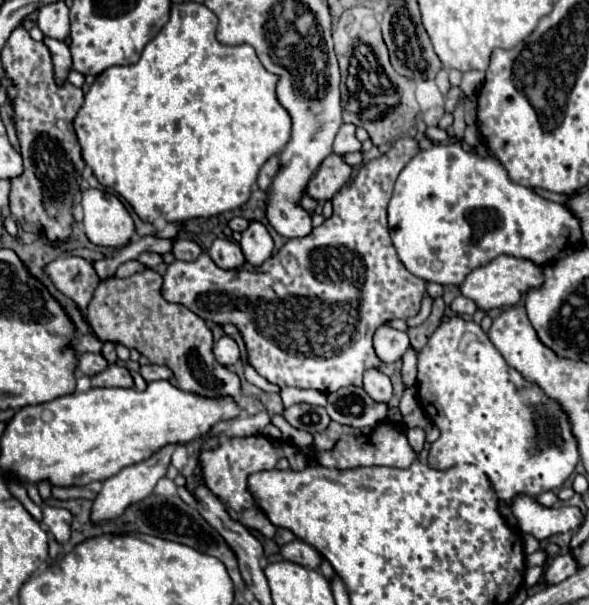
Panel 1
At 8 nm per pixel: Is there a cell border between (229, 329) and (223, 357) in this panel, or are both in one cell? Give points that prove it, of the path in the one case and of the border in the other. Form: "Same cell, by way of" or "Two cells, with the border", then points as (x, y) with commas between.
Two cells, with the border (222, 334), (231, 336), (231, 338), (233, 338), (233, 340), (237, 342), (241, 352), (241, 360)

